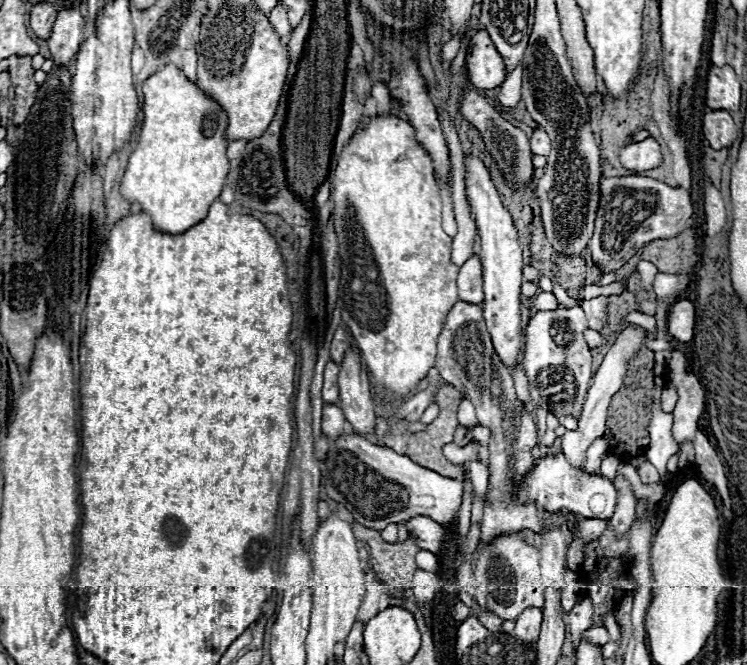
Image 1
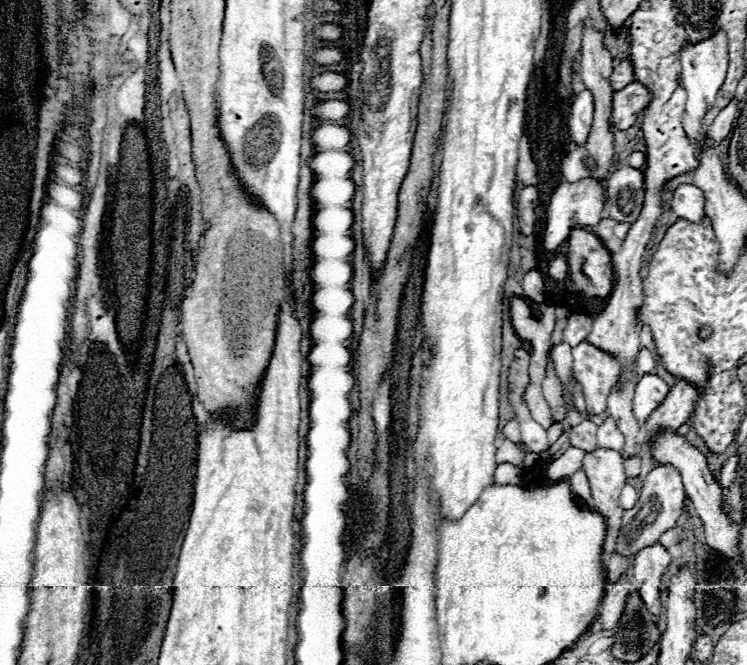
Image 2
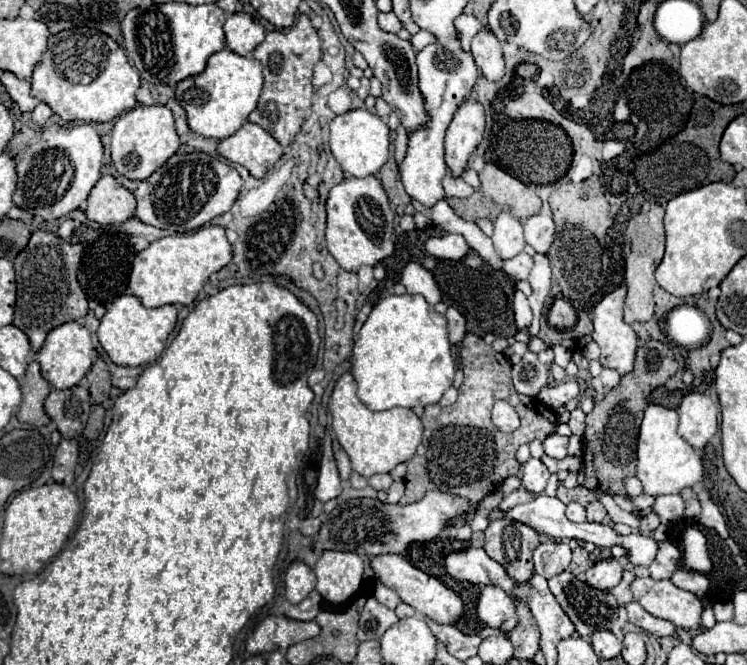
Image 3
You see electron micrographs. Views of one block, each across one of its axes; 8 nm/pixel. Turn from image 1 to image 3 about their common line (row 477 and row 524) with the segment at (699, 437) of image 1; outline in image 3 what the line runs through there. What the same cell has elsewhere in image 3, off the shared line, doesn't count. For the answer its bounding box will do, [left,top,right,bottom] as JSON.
[700,500,728,538]

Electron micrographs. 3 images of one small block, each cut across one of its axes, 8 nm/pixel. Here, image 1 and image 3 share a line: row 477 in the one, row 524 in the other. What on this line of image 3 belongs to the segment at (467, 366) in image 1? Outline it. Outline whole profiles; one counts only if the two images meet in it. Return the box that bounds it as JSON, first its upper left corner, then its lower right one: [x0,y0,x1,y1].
[486,520,540,584]

